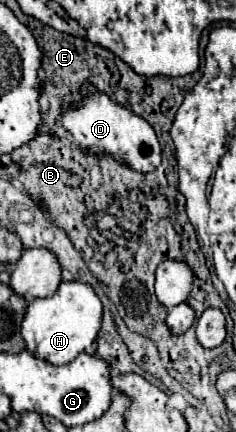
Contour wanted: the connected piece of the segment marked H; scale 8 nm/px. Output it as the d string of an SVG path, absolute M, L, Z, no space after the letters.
M62 281L54 295L28 301L22 323L22 339L26 349L52 365L70 363L78 353L92 347L102 327L102 301L94 287L82 281Z

